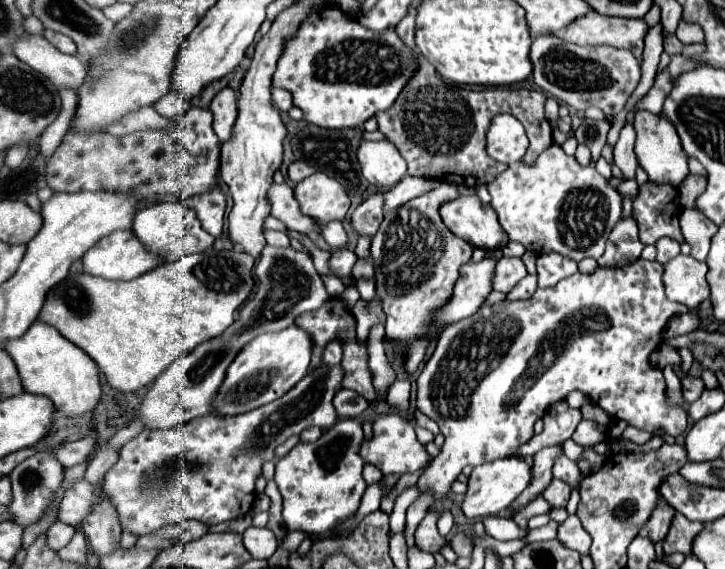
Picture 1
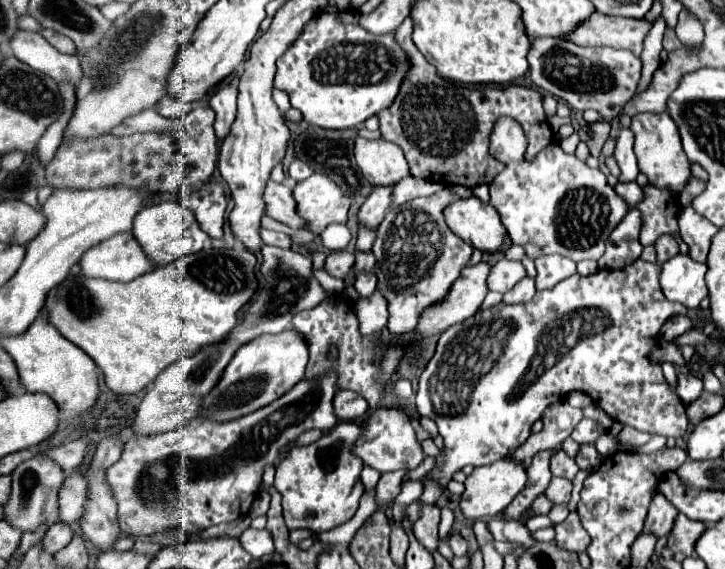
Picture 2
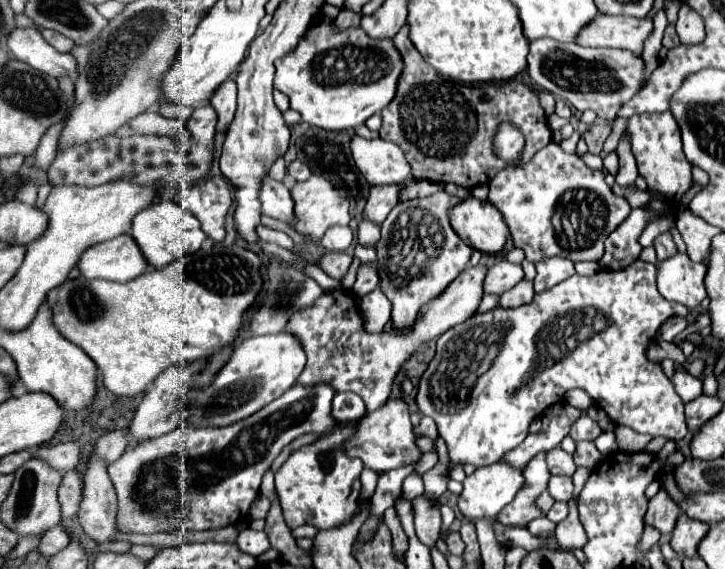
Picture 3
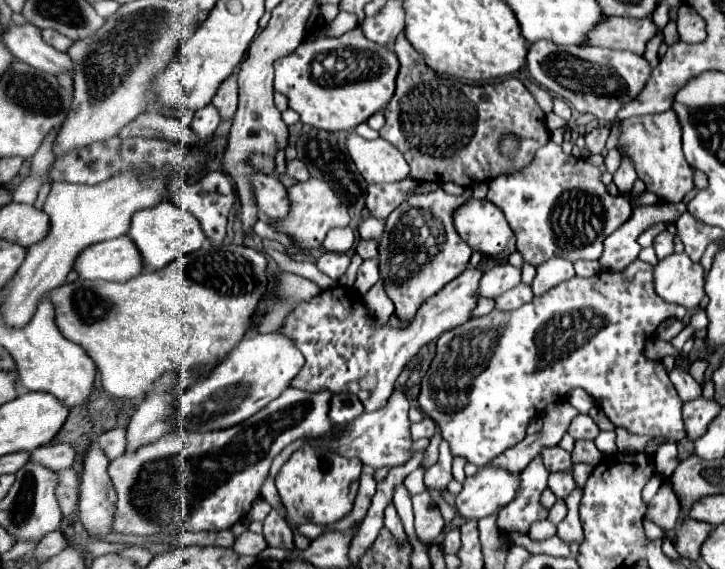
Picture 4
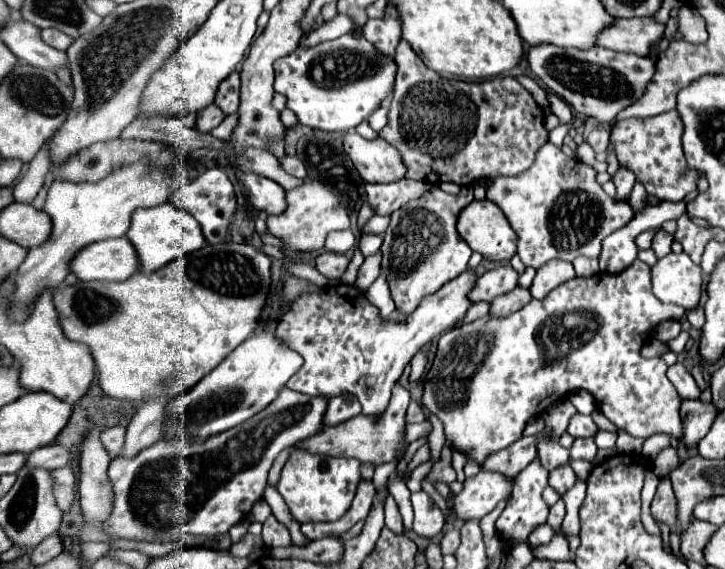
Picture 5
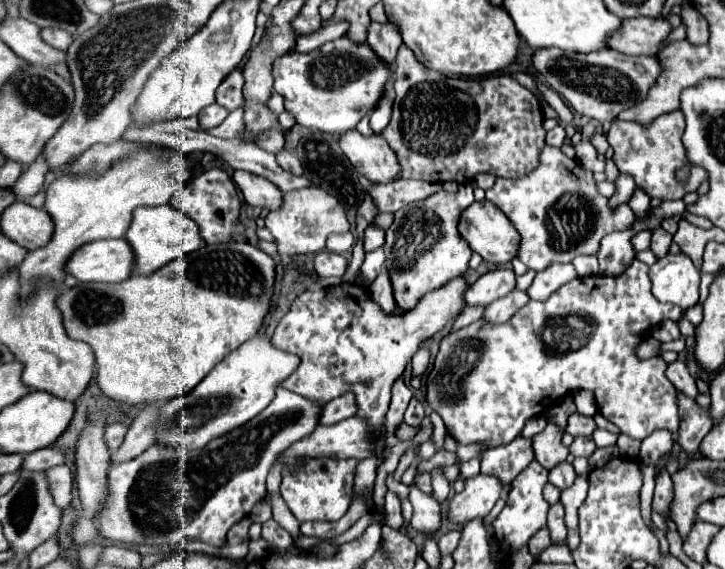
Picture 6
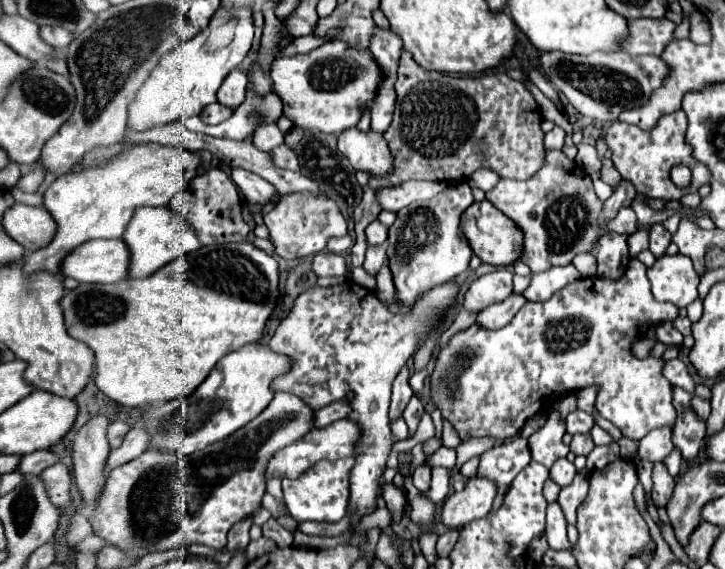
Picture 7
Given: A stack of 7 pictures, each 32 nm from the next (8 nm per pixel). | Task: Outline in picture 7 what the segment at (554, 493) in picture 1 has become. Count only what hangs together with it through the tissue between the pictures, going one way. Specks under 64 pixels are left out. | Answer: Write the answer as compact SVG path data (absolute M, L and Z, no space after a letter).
M566 458L556 460L556 464L550 468L550 480L554 480L558 486L568 486L568 482L572 482L576 476L576 468L572 462L568 462Z

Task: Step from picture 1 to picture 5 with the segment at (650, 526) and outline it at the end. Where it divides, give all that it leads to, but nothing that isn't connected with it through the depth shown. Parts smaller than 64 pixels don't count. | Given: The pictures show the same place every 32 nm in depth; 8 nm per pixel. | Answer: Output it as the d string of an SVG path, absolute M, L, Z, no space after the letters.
M664 476L658 484L656 496L650 504L650 514L656 522L662 522L666 526L676 524L676 496L672 492L672 484L668 476Z

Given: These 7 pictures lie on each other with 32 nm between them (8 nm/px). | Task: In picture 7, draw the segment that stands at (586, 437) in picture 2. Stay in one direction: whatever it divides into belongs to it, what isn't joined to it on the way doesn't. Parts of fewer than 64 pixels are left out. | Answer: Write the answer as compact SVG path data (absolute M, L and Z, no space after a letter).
M574 410L566 418L566 432L570 434L590 434L594 426L594 418L582 410Z

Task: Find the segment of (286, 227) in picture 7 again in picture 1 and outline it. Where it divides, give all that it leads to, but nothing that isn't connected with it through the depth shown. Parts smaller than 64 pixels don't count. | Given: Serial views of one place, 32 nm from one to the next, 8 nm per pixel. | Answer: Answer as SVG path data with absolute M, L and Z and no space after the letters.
M316 172L302 180L296 186L296 198L302 212L318 220L318 224L342 220L350 208L350 196L346 188L324 172Z

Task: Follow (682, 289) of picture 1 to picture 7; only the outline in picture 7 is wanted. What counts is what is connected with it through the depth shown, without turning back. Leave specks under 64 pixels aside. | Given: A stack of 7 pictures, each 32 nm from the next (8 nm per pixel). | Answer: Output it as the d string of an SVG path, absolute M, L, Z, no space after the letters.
M684 254L662 256L648 268L648 280L652 294L658 302L672 302L678 308L686 308L698 298L700 276L692 266L692 260Z

